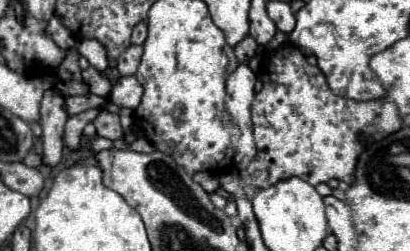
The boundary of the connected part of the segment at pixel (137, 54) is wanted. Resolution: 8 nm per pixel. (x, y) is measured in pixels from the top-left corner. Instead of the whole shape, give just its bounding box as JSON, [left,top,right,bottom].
[118,45,142,75]

